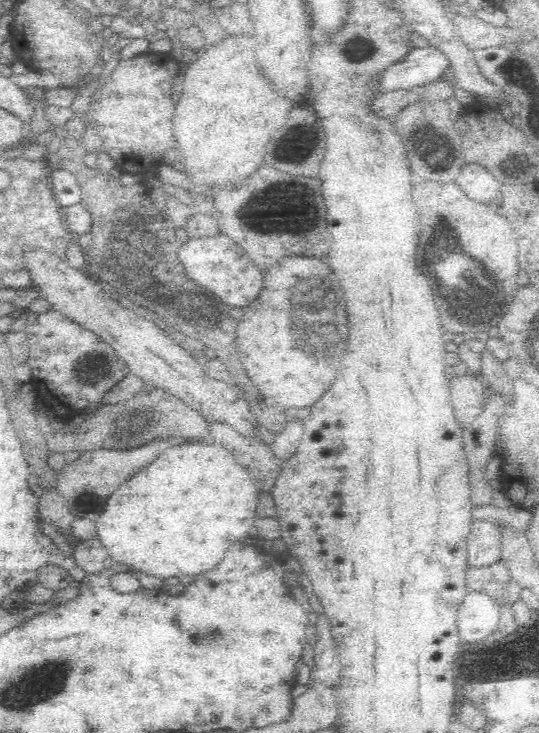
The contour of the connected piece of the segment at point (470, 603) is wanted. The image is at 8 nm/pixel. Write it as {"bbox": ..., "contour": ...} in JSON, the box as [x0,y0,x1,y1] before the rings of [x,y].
{"bbox":[456,592,500,642],"contour":[[[468,592],[456,612],[456,634],[462,642],[480,642],[498,628],[500,606],[482,592]]]}

